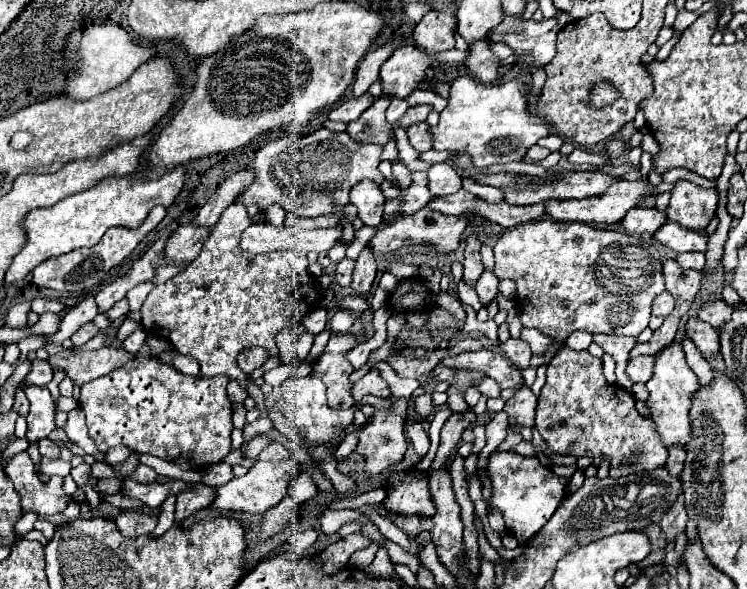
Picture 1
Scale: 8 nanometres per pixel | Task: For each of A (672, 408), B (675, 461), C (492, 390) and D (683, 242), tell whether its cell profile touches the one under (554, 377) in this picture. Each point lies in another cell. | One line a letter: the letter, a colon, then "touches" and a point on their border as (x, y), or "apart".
A: touches (657, 433)
B: touches (667, 456)
C: apart
D: apart

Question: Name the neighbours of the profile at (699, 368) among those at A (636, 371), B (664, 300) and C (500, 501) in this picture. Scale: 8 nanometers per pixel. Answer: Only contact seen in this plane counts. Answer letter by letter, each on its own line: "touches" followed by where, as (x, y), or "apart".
A: apart
B: apart
C: apart

